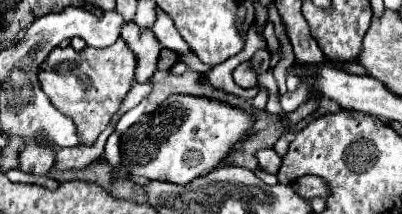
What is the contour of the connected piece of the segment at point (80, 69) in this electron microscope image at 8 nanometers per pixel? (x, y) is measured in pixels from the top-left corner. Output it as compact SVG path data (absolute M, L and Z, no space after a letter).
M119 37L113 45L103 49L85 47L83 51L75 51L73 47L57 47L41 65L39 81L51 103L73 119L81 131L81 143L89 145L107 129L113 115L121 109L121 103L133 87L135 69L137 57Z

